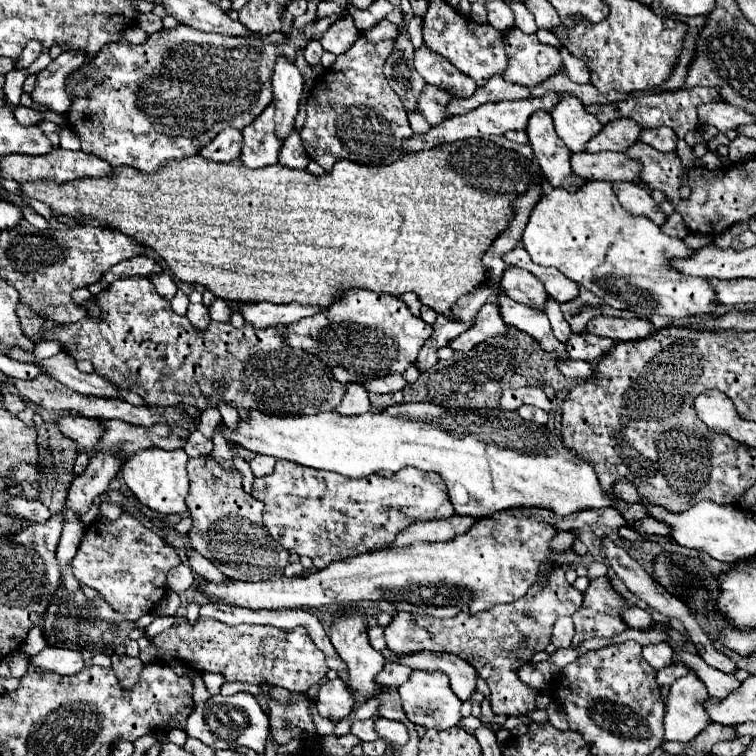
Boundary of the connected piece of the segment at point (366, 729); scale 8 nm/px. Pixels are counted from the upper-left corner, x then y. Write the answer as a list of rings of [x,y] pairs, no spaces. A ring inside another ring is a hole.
[[[366,719],[366,721],[354,721],[350,727],[350,733],[356,735],[362,741],[374,741],[378,739],[378,735],[374,733],[374,719]]]

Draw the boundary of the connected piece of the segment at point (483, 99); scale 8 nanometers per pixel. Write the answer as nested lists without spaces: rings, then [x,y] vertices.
[[[504,75],[492,77],[484,87],[478,87],[474,91],[474,95],[462,99],[462,101],[450,101],[450,113],[452,115],[462,115],[468,113],[484,103],[498,103],[504,99],[528,99],[530,97],[530,89],[522,87],[518,83],[510,83],[504,79]]]

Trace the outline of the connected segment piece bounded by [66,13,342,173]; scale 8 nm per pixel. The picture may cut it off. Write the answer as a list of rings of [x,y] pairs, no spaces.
[[[342,13],[314,19],[302,31],[292,27],[290,33],[286,33],[284,43],[272,43],[264,35],[230,37],[220,33],[202,33],[188,25],[180,25],[172,31],[162,29],[162,33],[150,35],[150,39],[142,45],[132,45],[124,39],[104,45],[94,59],[94,67],[104,73],[104,83],[96,85],[88,99],[72,97],[72,105],[66,115],[68,127],[72,127],[74,135],[80,137],[84,153],[106,159],[112,167],[128,165],[144,173],[154,173],[154,169],[168,159],[196,155],[202,145],[208,145],[222,129],[242,129],[250,125],[272,103],[270,79],[274,73],[274,61],[282,55],[288,61],[294,61],[298,51],[310,41],[320,39],[338,17],[342,17]]]

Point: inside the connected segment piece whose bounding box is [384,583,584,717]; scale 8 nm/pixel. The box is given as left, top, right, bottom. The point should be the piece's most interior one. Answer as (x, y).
(499, 642)

